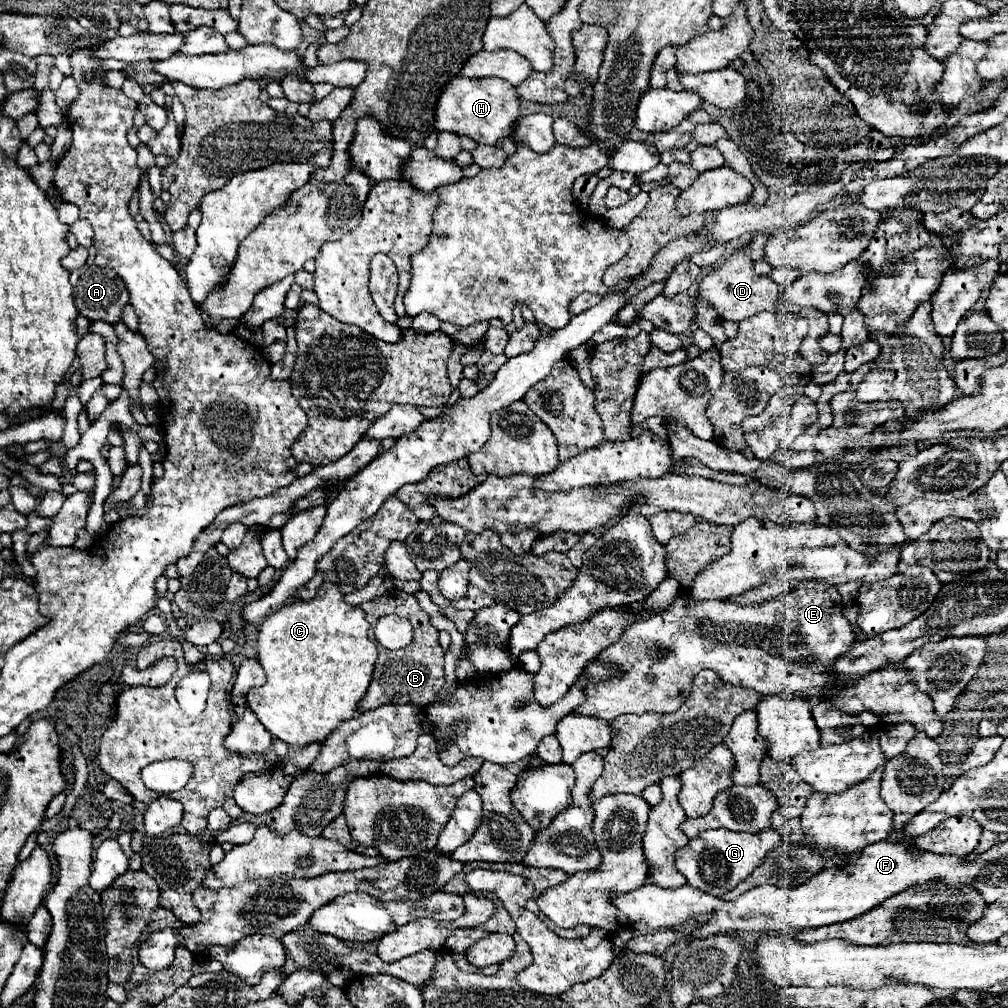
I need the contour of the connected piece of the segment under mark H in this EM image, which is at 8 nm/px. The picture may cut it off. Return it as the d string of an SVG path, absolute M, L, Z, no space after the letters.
M455 76L445 88L441 88L441 96L437 98L435 108L435 130L453 132L471 136L477 144L495 144L499 138L511 136L513 122L519 112L519 96L513 90L513 84L497 78L481 78L469 80L463 76Z

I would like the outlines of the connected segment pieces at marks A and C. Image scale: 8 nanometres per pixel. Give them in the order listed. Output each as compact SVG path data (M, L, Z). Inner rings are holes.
M83 266L71 272L71 284L75 306L83 316L109 324L121 320L121 312L129 304L129 292L115 272L99 266Z
M325 582L319 586L317 596L311 600L295 600L293 604L285 604L283 608L279 608L277 612L269 614L265 622L261 622L259 632L257 632L257 660L263 666L265 674L267 674L267 682L259 688L249 690L247 694L247 708L251 708L255 712L255 716L259 718L259 722L279 740L291 744L291 746L305 746L311 742L323 742L343 720L349 720L353 716L357 716L357 702L363 698L369 682L371 682L371 674L373 674L373 664L377 660L377 644L373 644L369 640L369 622L365 618L365 612L359 606L349 606L343 600L343 594L339 592L339 588L333 582Z

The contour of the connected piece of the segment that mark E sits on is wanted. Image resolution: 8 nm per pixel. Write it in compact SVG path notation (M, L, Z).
M801 582L795 590L785 592L773 600L765 600L761 604L747 604L739 606L733 602L723 604L723 614L719 614L719 600L701 600L693 604L685 604L685 596L677 596L677 600L663 612L643 618L635 624L631 624L619 642L603 650L599 656L605 662L617 664L625 674L617 676L617 680L601 682L587 688L587 700L583 706L579 706L577 714L589 714L603 720L613 720L621 714L645 714L645 712L657 712L667 714L677 710L685 698L689 696L691 680L701 670L713 670L721 674L721 680L751 688L763 696L769 694L795 694L803 692L805 696L815 698L829 698L835 708L839 708L845 714L857 714L863 710L869 710L869 702L889 702L891 712L903 716L909 720L919 732L925 732L929 738L937 738L943 732L943 722L933 710L933 702L925 692L919 692L913 682L909 682L909 676L903 668L885 666L877 672L871 672L869 676L853 682L853 684L833 684L827 674L829 664L845 654L849 646L853 644L855 636L849 626L849 622L841 614L841 596L835 586L829 586L825 582Z

